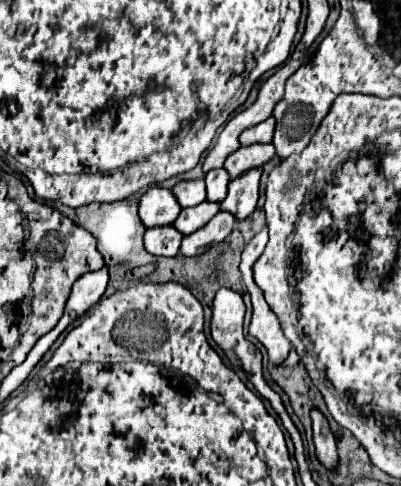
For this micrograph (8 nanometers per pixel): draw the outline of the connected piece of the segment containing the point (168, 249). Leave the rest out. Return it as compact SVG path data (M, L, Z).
M162 225L162 227L152 227L144 235L144 247L152 255L164 255L164 257L174 257L180 253L180 243L182 243L182 233L174 225Z

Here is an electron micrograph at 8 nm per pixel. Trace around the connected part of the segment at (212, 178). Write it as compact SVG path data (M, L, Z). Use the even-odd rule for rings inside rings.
M224 167L212 169L212 173L206 173L204 181L206 181L206 191L208 191L208 197L206 197L208 201L222 201L226 197L230 177Z

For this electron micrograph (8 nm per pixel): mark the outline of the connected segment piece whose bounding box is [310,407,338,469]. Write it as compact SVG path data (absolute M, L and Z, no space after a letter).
M316 407L312 409L310 415L312 415L316 455L328 469L334 469L336 461L338 461L338 453L336 453L336 439L334 439L334 433L332 433L330 425L328 425L328 419Z

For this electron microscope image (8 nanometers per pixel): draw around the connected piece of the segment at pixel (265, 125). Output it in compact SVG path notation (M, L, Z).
M268 117L266 121L246 129L240 135L240 145L254 145L254 143L270 143L272 135L274 135L274 127L276 127L276 119Z

